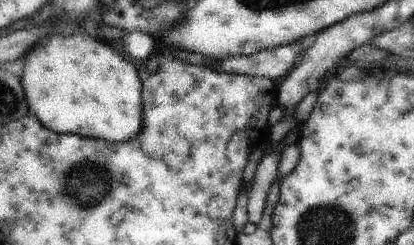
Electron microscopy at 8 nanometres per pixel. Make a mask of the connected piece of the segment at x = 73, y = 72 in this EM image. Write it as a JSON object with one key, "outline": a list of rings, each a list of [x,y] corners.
{"outline":[[[74,34],[70,38],[50,36],[46,44],[36,44],[24,56],[24,70],[20,84],[26,94],[28,110],[34,114],[46,128],[56,132],[72,132],[90,138],[102,138],[112,142],[124,142],[136,136],[142,130],[142,82],[134,64],[124,60],[110,46],[88,34]]]}

